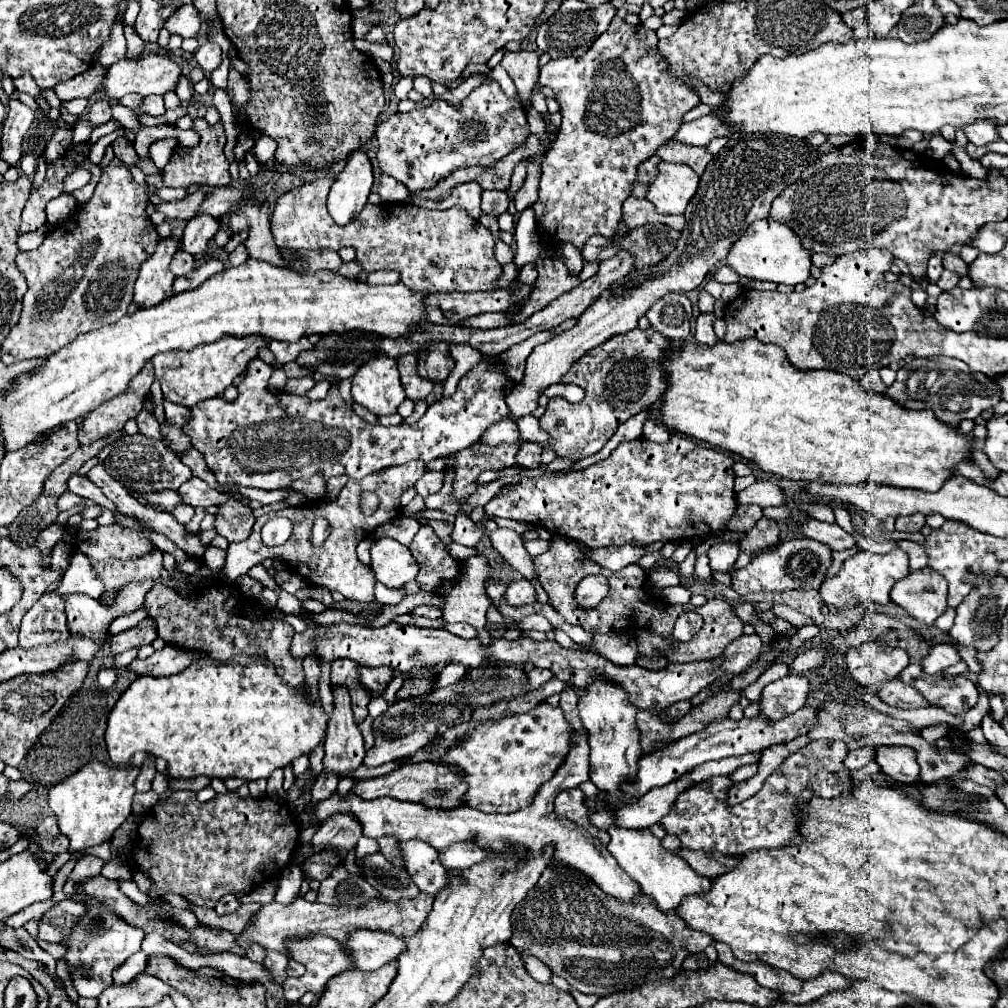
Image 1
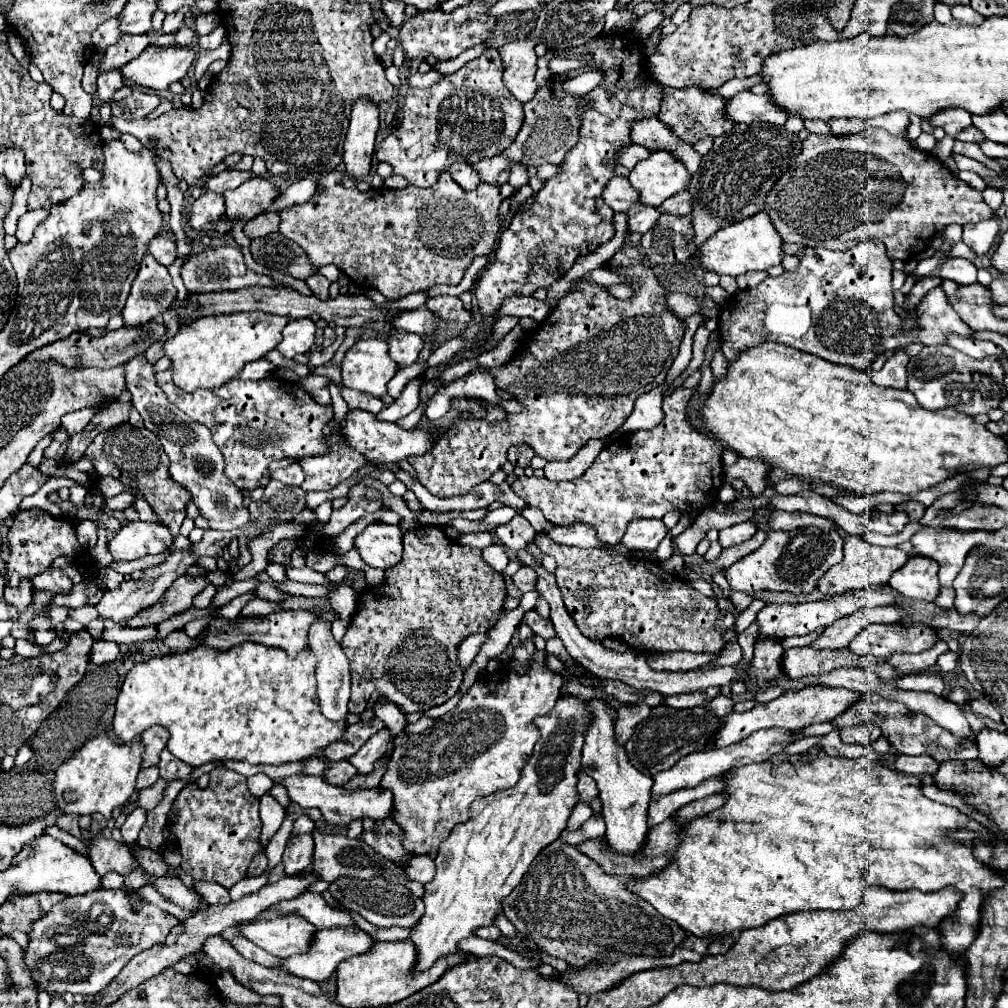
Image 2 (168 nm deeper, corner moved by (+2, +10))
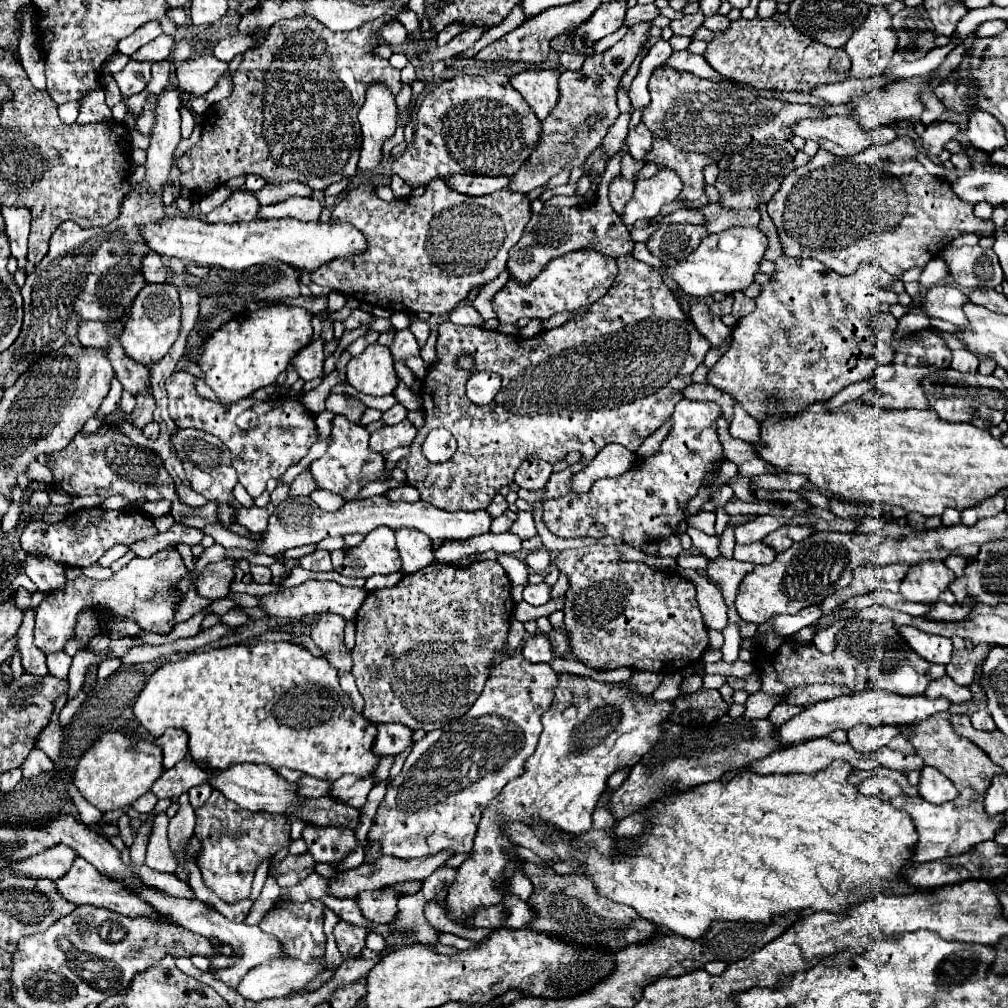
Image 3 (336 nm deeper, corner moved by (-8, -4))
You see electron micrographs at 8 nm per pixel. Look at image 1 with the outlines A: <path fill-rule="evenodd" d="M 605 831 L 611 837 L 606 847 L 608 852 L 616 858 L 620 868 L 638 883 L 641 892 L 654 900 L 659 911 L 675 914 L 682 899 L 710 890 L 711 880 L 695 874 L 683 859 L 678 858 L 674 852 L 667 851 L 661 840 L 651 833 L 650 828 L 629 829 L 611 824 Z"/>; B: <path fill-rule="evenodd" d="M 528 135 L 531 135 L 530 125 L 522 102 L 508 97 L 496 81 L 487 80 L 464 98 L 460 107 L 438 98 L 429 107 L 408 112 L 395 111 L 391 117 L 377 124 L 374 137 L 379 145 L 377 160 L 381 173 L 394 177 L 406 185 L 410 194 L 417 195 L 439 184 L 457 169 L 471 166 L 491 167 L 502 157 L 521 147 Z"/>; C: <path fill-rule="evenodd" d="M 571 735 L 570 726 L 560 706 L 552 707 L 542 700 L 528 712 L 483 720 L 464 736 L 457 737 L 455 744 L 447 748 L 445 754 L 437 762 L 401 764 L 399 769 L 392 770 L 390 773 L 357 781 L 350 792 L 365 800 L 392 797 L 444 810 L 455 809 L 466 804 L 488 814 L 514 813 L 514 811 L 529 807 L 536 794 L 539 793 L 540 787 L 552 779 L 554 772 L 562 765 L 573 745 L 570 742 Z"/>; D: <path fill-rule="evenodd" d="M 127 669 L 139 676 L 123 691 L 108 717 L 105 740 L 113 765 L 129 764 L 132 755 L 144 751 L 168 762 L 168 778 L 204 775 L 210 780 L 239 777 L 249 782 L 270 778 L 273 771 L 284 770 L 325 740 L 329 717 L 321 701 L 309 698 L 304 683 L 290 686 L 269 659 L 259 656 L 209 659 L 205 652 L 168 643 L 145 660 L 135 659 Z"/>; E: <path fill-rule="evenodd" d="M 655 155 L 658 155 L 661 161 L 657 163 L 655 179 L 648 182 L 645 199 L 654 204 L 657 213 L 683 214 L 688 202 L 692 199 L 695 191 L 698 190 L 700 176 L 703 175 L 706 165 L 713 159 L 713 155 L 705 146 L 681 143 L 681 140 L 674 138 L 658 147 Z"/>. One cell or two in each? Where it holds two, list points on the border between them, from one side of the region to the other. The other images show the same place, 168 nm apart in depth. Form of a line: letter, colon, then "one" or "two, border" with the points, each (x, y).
A: one
B: one
C: two, border (436, 763), (452, 766), (459, 774), (466, 786), (462, 798), (465, 803)
D: two, border (205, 657), (200, 657), (183, 670), (166, 676), (145, 674), (139, 676)
E: two, border (661, 161), (683, 163), (699, 176)

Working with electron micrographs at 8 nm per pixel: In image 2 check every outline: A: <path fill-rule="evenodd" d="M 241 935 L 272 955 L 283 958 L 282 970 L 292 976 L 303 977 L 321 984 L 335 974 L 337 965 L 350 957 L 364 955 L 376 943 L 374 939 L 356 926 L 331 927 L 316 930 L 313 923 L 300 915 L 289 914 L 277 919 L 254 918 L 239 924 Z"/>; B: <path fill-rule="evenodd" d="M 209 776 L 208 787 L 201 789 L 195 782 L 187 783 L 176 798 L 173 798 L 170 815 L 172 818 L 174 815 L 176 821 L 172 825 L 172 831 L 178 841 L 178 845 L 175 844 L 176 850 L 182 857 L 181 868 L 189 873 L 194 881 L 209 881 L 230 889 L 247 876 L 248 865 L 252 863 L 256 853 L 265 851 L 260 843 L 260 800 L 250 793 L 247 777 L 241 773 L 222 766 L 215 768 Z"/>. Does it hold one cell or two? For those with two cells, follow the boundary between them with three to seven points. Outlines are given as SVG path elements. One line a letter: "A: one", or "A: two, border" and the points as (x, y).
A: two, border (317, 930), (306, 952), (292, 954), (283, 958)
B: one

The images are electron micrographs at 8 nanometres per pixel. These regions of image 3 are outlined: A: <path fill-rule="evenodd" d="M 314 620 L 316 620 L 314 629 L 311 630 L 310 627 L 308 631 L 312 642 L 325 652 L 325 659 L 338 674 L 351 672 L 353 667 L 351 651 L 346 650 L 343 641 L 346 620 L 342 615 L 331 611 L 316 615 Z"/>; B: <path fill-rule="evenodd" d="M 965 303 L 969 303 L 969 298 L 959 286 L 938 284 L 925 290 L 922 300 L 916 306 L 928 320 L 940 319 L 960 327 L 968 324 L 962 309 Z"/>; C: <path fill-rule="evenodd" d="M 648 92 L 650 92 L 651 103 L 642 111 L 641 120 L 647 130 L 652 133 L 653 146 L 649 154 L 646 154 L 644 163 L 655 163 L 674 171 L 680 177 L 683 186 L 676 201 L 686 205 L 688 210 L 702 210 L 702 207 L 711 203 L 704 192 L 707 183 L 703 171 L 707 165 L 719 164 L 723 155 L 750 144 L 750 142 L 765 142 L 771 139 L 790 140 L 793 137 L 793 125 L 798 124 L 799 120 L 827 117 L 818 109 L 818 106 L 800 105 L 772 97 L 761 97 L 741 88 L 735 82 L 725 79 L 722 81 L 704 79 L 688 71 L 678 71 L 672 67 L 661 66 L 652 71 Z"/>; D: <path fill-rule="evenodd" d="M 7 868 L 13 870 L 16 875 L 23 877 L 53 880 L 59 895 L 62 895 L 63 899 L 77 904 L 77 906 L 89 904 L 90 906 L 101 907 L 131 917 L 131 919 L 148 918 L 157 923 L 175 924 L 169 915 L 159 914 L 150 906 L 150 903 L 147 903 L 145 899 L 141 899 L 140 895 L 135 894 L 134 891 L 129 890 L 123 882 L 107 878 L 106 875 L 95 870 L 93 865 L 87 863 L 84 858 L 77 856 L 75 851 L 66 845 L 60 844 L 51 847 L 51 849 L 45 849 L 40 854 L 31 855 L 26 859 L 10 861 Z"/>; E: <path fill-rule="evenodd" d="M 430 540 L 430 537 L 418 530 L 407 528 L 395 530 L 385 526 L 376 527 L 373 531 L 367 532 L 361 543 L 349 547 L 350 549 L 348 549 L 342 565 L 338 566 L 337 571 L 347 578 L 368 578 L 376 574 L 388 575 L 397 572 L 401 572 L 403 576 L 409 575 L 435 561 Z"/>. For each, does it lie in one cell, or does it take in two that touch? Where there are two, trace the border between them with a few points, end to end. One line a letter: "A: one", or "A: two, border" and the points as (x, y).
A: one
B: one
C: one
D: two, border (77, 856), (66, 872), (55, 882)
E: two, border (395, 530), (394, 539), (400, 559), (401, 571)

